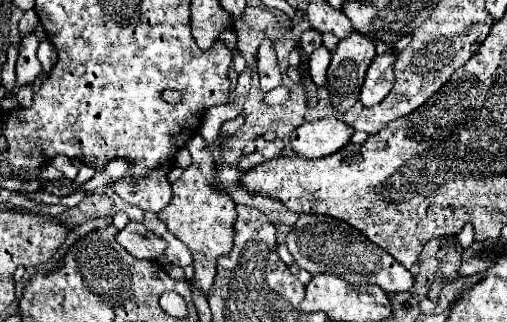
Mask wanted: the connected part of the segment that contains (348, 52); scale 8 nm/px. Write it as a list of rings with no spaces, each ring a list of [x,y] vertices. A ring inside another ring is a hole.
[[[351,34],[339,40],[339,46],[331,54],[327,72],[327,90],[331,104],[337,112],[345,114],[357,100],[365,80],[365,70],[375,56],[375,44],[361,34]]]

